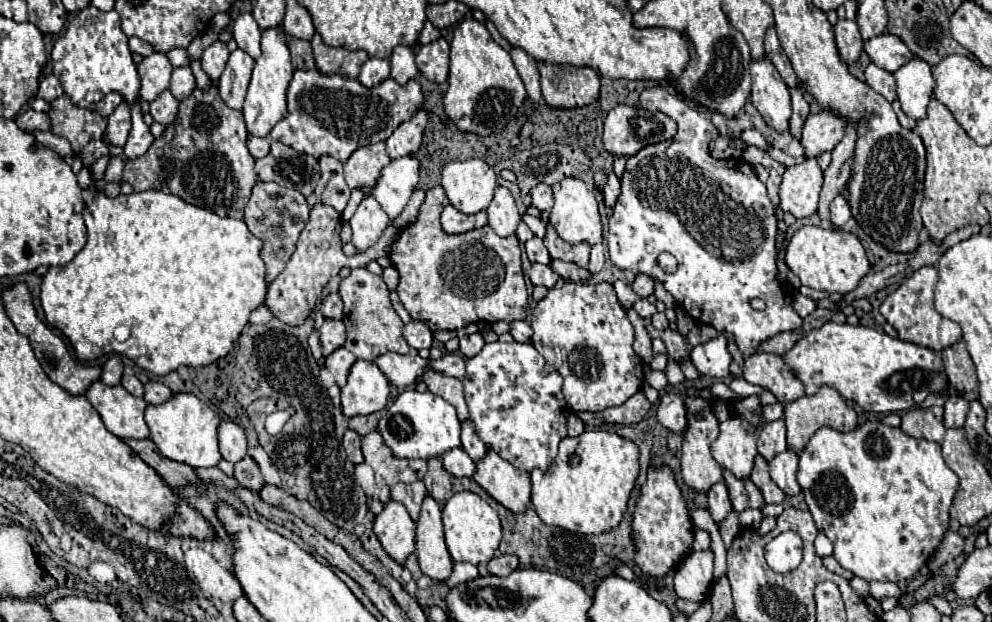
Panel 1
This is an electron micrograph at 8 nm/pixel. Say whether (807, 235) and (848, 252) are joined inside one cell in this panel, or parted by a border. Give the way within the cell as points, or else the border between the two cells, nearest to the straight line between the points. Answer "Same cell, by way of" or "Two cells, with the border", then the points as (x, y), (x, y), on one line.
Same cell, by way of (829, 236)

